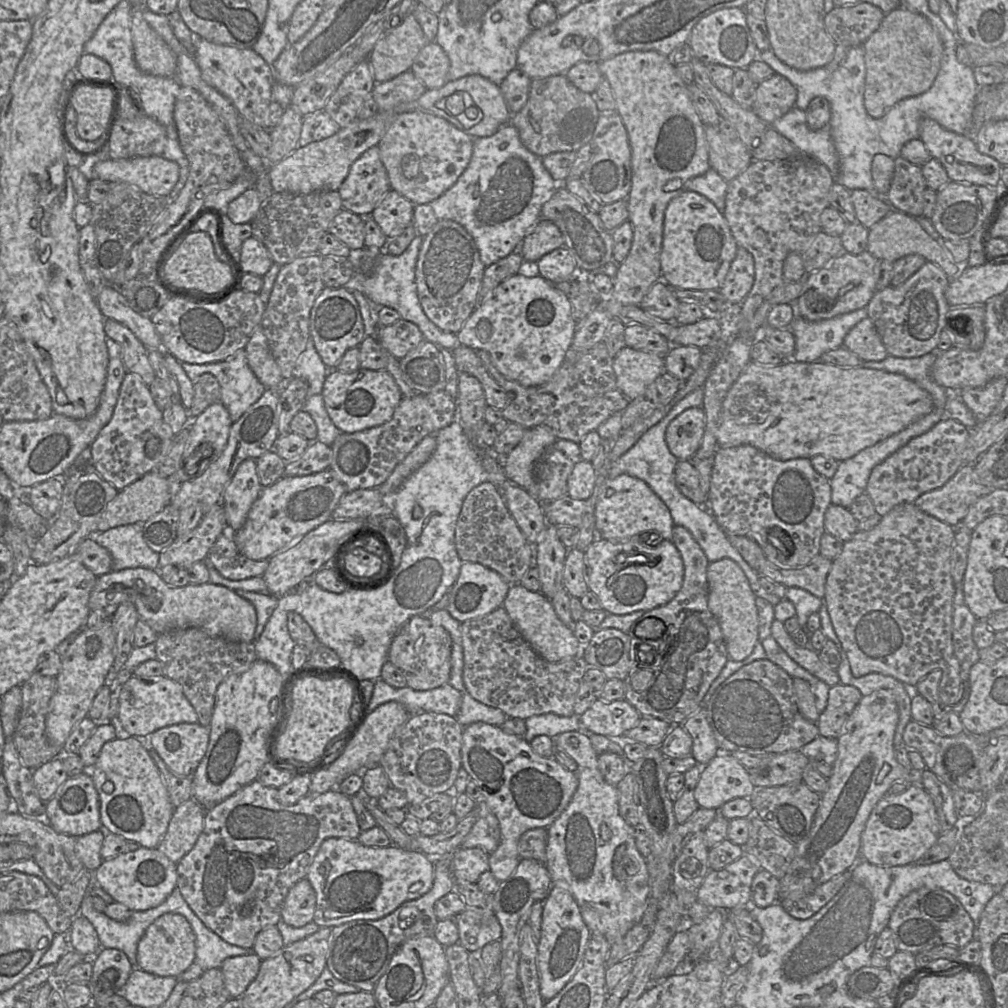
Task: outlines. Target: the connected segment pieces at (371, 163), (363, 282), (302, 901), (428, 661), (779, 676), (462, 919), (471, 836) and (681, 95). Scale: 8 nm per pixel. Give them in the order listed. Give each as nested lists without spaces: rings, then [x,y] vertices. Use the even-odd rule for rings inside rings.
[[[377,145],[353,162],[338,191],[343,209],[368,217],[390,189]]]
[[[415,236],[407,249],[399,256],[380,252],[375,260],[371,274],[365,276],[356,271],[345,287],[350,289],[350,291],[352,289],[362,291],[367,299],[376,307],[388,306],[395,309],[400,314],[401,319],[408,320],[419,327],[426,341],[453,350],[458,345],[457,335],[452,332],[445,332],[437,327],[424,313],[418,298],[415,274],[423,237]]]
[[[307,878],[298,881],[288,892],[281,919],[287,925],[300,928],[314,922],[316,893]]]
[[[413,616],[394,636],[388,660],[403,671],[408,687],[426,691],[449,682],[451,651],[452,639],[445,628],[433,624],[427,616]]]
[[[768,659],[756,660],[741,667],[716,689],[707,704],[707,721],[720,752],[784,753],[800,750],[819,735],[817,723],[806,720],[798,710],[793,679]]]
[[[467,908],[454,919],[459,930],[459,943],[469,952],[480,951],[502,936],[501,924],[493,910]]]
[[[482,801],[478,802],[479,818],[463,840],[463,848],[481,848],[488,854],[493,853],[501,840],[500,826],[496,816]]]
[[[628,51],[599,62],[598,66],[613,91],[616,112],[626,128],[631,149],[631,188],[626,201],[633,239],[628,255],[618,265],[610,298],[622,306],[639,305],[651,286],[662,280],[660,253],[664,213],[669,201],[685,190],[689,179],[704,174],[710,168],[705,126],[692,104],[687,84],[677,74],[671,56],[657,51]]]

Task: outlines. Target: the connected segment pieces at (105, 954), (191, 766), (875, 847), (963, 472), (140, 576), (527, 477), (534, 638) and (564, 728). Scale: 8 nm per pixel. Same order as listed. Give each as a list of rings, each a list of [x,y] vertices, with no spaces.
[[[101,948],[93,957],[92,976],[88,982],[92,1002],[115,995],[127,982],[132,969],[124,952],[114,948]]]
[[[180,723],[161,728],[149,735],[153,749],[171,772],[192,777],[206,754],[210,726]]]
[[[912,783],[897,795],[886,794],[872,810],[861,835],[860,858],[877,866],[891,867],[917,862],[941,835],[931,796]]]
[[[964,464],[942,487],[922,494],[914,504],[925,513],[950,525],[959,526],[959,523],[967,515],[969,508],[982,496],[989,494],[992,488],[988,488],[978,482],[973,464]]]
[[[129,568],[110,571],[96,579],[90,593],[90,612],[104,609],[110,618],[115,608],[124,602],[132,603],[139,619],[147,623],[158,635],[177,629],[198,628],[210,636],[223,637],[234,642],[254,641],[257,615],[254,606],[235,591],[222,585],[189,583],[184,587],[171,587],[161,578],[159,571],[147,568]]]
[[[544,424],[527,429],[519,444],[503,457],[506,477],[527,492],[533,492],[533,468],[545,451],[553,447],[557,437]]]
[[[519,583],[512,584],[503,606],[522,637],[544,660],[560,662],[582,655],[583,646],[577,640],[573,627],[558,618],[552,601],[543,593],[527,590]]]
[[[553,713],[531,716],[525,720],[525,725],[526,732],[523,737],[529,743],[540,735],[555,738],[564,732],[583,730],[579,717],[575,714],[570,717]]]

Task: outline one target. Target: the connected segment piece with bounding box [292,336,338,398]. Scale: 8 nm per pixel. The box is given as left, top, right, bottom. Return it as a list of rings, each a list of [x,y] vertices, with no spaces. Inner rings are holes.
[[[310,336],[306,349],[301,353],[296,362],[292,375],[295,378],[305,379],[308,382],[308,398],[316,394],[321,394],[326,377],[335,371],[338,371],[336,366],[327,367],[323,363]]]

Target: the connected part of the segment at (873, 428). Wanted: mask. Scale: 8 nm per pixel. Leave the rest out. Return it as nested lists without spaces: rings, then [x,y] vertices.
[[[786,360],[777,366],[750,361],[723,401],[716,438],[719,448],[749,444],[781,461],[822,455],[842,462],[900,432],[929,414],[933,406],[930,394],[901,374],[839,367],[820,360],[810,363]]]

